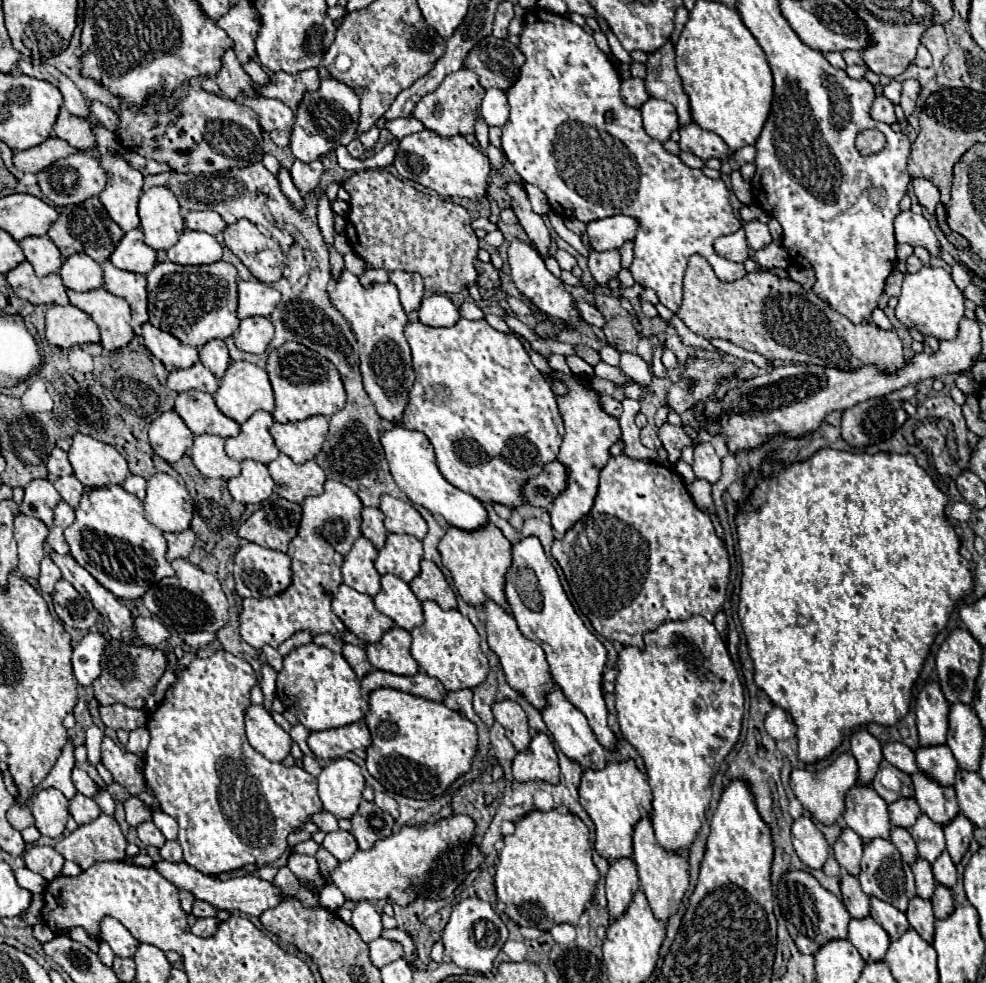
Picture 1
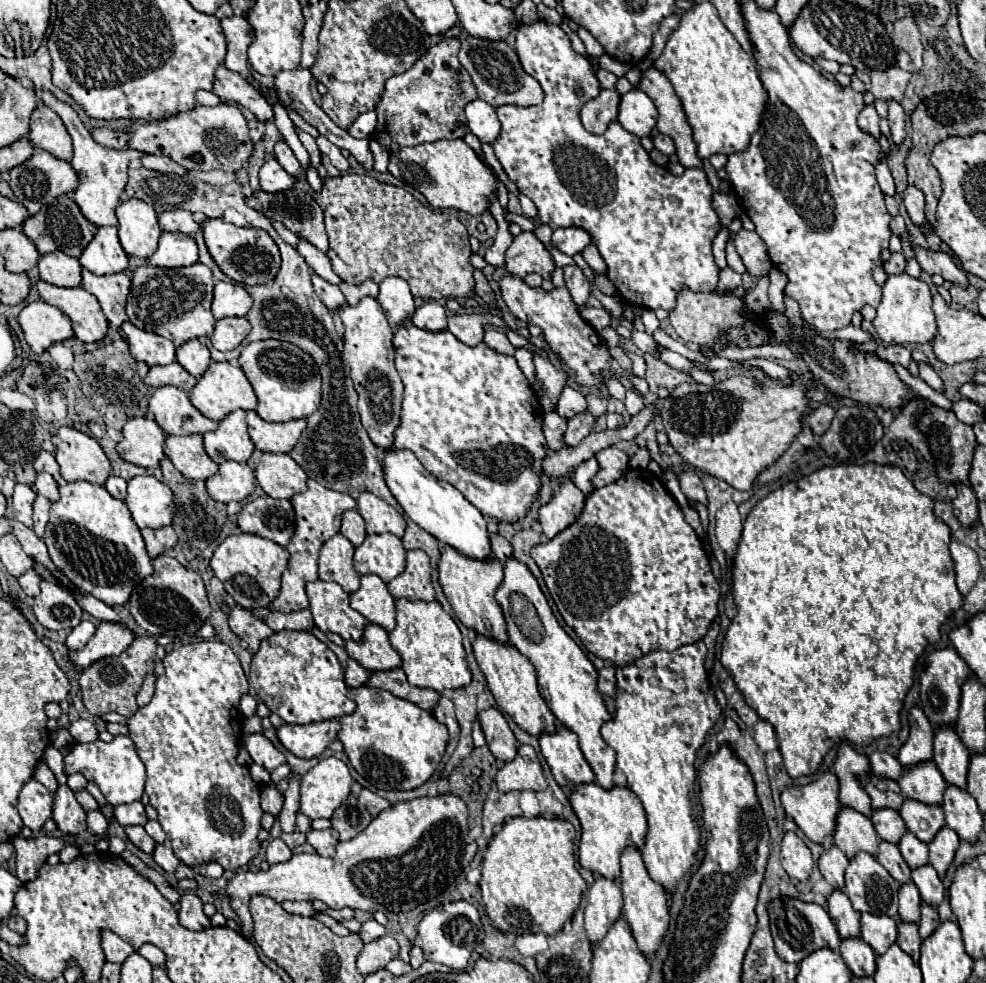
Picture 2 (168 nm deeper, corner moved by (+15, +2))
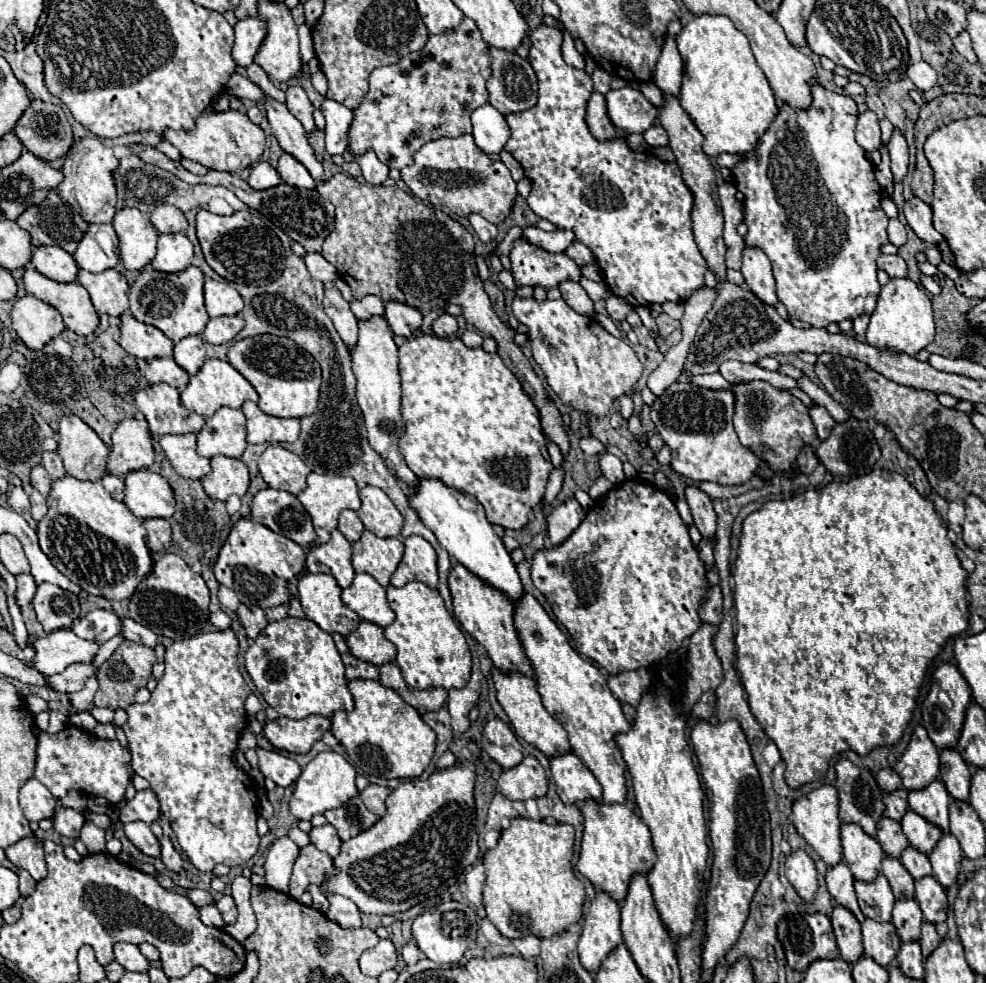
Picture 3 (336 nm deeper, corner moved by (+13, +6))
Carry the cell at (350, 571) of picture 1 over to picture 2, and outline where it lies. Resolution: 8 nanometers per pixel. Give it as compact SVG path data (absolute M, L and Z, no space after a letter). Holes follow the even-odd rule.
M337 534L321 546L319 578L337 582L347 594L359 588L359 574L353 568L353 544Z

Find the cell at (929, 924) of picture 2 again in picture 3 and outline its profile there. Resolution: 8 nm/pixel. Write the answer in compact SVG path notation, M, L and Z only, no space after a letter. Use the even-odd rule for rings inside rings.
M923 922L923 928L921 928L921 938L919 938L919 944L921 944L921 950L923 950L923 956L927 958L933 950L935 950L935 944L939 944L939 934L935 930L935 924L931 922Z

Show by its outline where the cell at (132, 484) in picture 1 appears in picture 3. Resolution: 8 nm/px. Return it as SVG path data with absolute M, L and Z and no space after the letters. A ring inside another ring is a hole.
M107 474L107 476L103 476L103 486L105 486L105 490L115 498L115 500L123 500L123 490L125 490L125 484L123 484L123 480L121 478L117 478L117 476L113 476L113 474Z

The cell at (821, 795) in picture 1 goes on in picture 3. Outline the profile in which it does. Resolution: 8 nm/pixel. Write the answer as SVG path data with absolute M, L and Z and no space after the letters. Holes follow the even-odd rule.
M823 784L809 794L797 798L791 806L791 820L797 828L797 832L807 840L807 844L823 858L827 866L835 866L839 860L843 860L841 854L841 840L839 840L839 796L837 790L831 784Z

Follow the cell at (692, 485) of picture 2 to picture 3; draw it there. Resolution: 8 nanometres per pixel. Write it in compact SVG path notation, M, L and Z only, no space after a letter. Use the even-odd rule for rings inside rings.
M697 484L687 486L685 490L685 500L691 508L695 526L699 528L699 532L703 536L715 538L715 524L717 524L717 516L713 510L713 500L709 498L709 494L705 494Z

